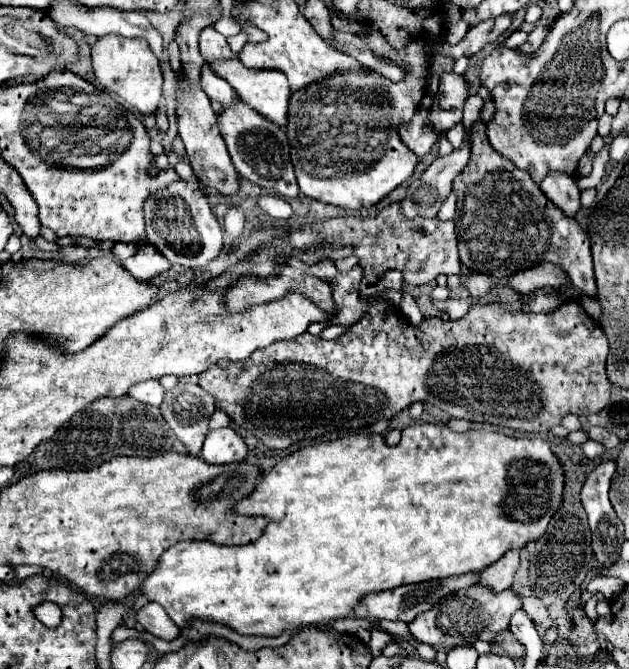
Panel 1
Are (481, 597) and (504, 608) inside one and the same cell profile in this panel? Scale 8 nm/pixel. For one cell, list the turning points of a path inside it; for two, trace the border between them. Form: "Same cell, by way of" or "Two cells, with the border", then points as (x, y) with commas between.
Same cell, by way of (495, 602)

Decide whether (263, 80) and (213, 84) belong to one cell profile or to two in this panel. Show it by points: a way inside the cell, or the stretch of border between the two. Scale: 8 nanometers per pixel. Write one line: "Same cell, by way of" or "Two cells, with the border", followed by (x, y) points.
Two cells, with the border (206, 64), (209, 65), (210, 70), (220, 75), (233, 87), (239, 96), (240, 102)

